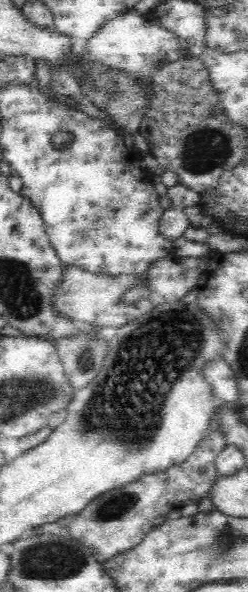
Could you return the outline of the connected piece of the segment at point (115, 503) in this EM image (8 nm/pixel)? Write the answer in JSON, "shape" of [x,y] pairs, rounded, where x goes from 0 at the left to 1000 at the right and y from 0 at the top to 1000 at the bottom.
{"shape":[[[855,723],[843,735],[794,752],[786,764],[714,787],[673,796],[573,802],[496,823],[419,829],[367,845],[319,867],[282,870],[226,883],[198,883],[129,895],[121,904],[230,904],[331,917],[399,951],[431,951],[472,938],[552,924],[585,904],[621,892],[617,880],[661,873],[681,863],[738,860],[770,850],[798,851],[859,829],[871,801],[871,774],[911,758],[899,728]]]}

